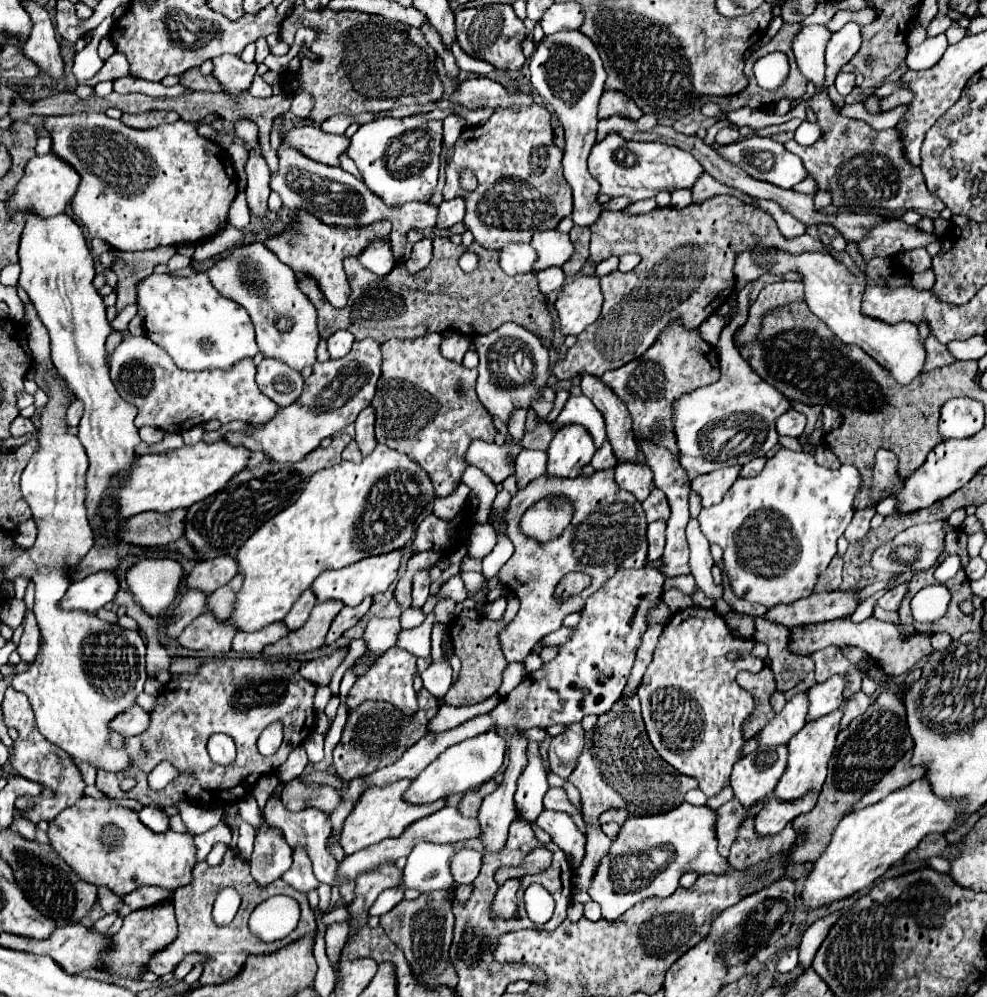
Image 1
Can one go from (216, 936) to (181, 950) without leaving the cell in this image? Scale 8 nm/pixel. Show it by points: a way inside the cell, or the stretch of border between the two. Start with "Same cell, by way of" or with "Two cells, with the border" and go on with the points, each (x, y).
Same cell, by way of (179, 949)

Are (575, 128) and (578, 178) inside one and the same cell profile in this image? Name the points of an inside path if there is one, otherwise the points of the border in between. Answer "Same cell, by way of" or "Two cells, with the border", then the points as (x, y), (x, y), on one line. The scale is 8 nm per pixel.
Same cell, by way of (573, 153)

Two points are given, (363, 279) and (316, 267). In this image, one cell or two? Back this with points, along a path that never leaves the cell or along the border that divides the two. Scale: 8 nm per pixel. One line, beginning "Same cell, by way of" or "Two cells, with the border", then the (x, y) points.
Two cells, with the border (347, 304), (351, 295), (351, 285), (349, 284), (349, 277), (346, 275), (345, 272), (344, 262), (348, 257), (358, 258)

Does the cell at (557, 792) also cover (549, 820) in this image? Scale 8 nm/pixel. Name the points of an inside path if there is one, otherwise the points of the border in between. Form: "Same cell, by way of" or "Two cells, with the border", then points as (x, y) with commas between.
Two cells, with the border (544, 810), (568, 813), (574, 820), (574, 823), (585, 832)

